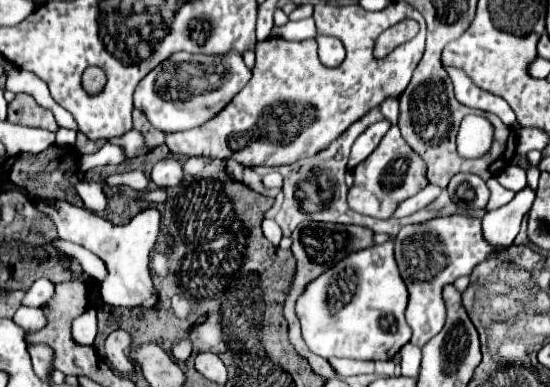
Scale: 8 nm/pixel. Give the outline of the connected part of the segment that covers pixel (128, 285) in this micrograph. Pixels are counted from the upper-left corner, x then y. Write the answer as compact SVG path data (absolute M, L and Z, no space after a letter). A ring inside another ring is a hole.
M55 199L39 201L37 209L41 209L47 217L53 219L53 223L57 225L59 239L77 243L93 251L97 257L105 261L107 279L101 283L101 297L107 305L151 307L157 303L157 295L155 295L155 289L151 283L151 271L149 271L149 253L159 233L159 211L157 209L141 211L127 225L113 225L111 221L99 217L97 213L85 207L69 205L67 201L55 201Z

